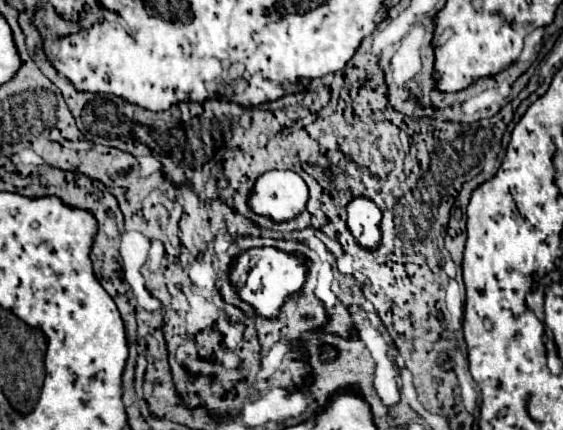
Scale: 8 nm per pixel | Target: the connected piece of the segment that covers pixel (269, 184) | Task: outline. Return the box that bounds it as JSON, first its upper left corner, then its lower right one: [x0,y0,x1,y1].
[249,171,309,221]

